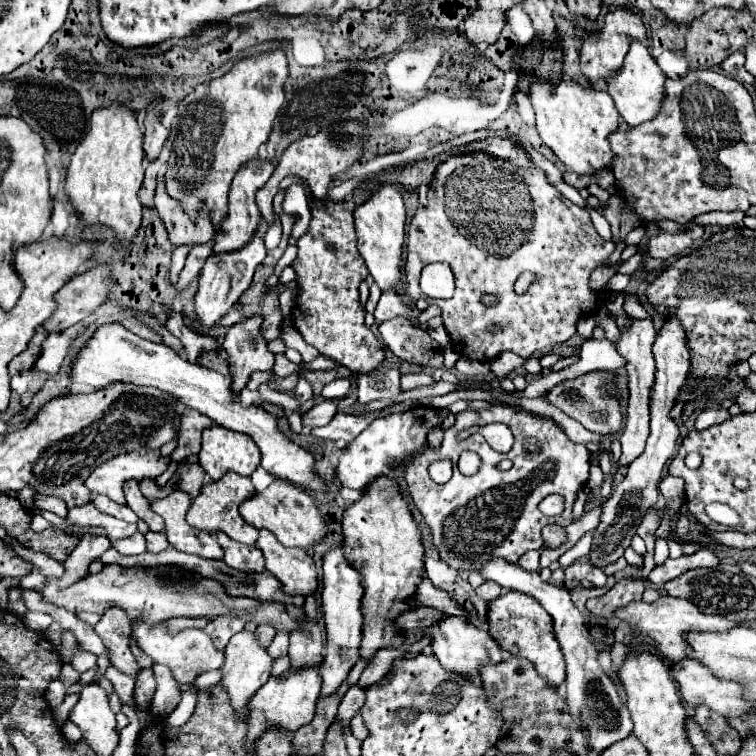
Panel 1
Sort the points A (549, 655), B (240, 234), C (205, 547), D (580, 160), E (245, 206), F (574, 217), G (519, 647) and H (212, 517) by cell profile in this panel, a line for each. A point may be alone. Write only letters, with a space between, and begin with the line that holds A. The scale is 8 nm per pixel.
A G
B E
C
D
F
H

